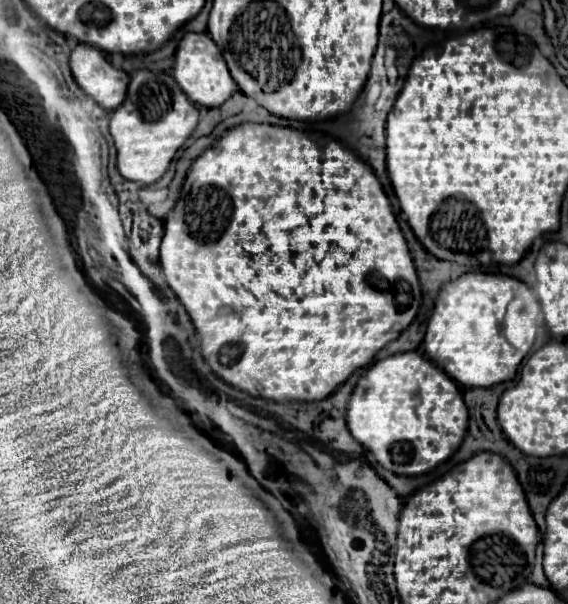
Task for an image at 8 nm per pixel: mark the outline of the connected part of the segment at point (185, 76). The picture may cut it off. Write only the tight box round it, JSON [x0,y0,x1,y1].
[173,33,235,107]

